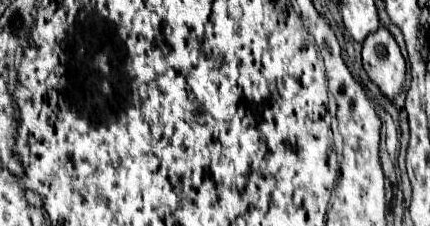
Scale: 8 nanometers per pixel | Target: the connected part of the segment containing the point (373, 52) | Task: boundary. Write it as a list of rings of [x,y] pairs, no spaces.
[[[379,25],[377,31],[367,35],[361,57],[369,79],[381,89],[385,97],[393,99],[405,81],[405,61],[387,27]]]

